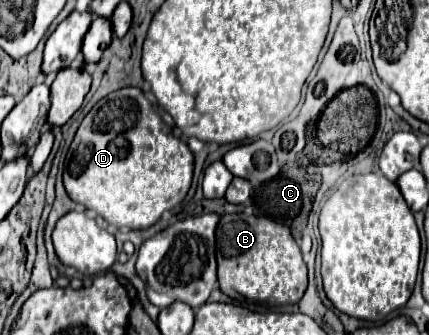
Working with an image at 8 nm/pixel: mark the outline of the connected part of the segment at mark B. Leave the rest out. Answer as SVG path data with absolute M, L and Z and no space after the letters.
M221 215L217 225L217 277L221 291L231 299L253 299L275 305L297 303L307 287L307 267L289 227L267 217Z

